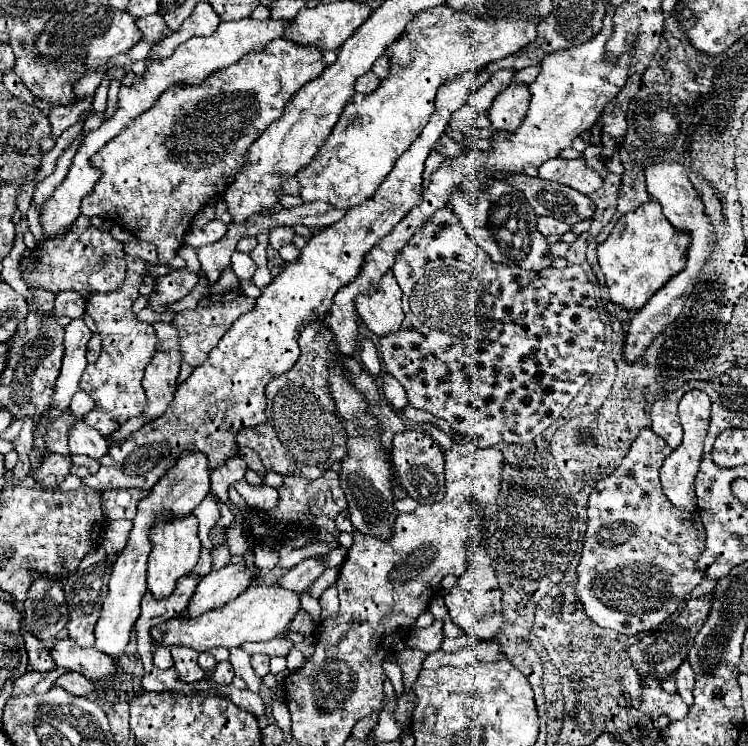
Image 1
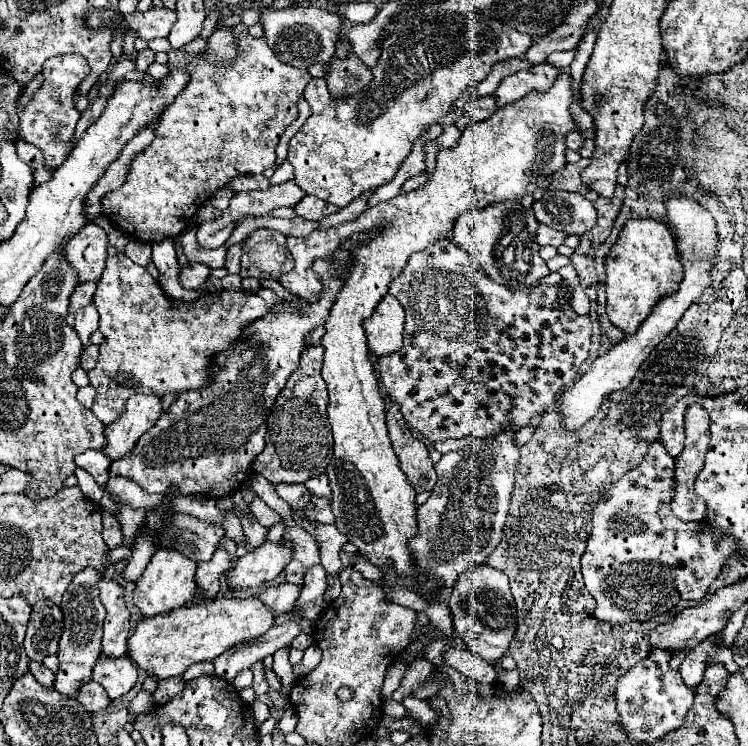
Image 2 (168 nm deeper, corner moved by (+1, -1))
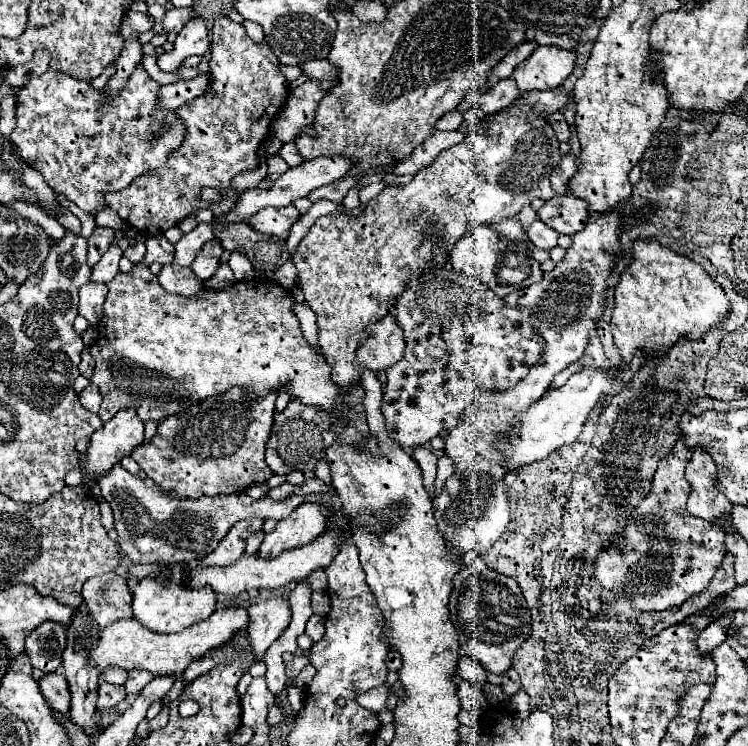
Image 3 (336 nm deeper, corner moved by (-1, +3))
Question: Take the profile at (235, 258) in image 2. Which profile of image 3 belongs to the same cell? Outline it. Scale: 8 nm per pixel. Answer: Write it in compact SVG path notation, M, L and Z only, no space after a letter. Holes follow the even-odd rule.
M220 264L216 270L216 276L212 276L208 282L204 282L206 288L214 288L214 290L222 290L232 284L234 284L234 274L228 264Z

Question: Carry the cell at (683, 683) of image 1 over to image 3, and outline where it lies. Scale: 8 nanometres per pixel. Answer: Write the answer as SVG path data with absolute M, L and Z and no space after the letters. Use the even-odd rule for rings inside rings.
M726 614L726 616L720 616L708 624L708 628L700 634L700 638L696 642L700 654L710 654L718 644L722 644L726 640L730 622L732 622L732 614Z

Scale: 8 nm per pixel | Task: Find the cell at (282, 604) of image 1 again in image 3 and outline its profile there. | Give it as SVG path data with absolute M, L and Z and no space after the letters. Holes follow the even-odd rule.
M222 606L216 612L212 612L208 620L198 622L178 634L150 632L148 628L142 628L142 624L138 624L138 620L134 618L118 620L110 624L108 628L100 630L100 640L98 640L96 650L92 650L90 654L90 664L96 666L98 670L104 670L106 666L114 664L124 670L142 668L142 670L152 672L154 676L180 676L190 666L190 662L202 658L206 652L214 648L220 648L234 634L246 630L248 624L250 624L248 610L242 606L234 606L234 608Z

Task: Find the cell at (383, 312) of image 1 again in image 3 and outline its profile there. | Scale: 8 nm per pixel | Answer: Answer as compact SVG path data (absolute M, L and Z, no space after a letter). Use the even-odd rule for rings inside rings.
M390 312L364 328L364 342L356 352L356 368L380 372L396 364L404 356L404 332Z

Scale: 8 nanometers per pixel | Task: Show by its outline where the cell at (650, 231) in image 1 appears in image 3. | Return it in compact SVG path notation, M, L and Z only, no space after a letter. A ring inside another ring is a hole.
M634 240L632 254L634 256L630 266L622 272L614 288L614 314L610 320L614 342L620 348L624 362L630 362L638 348L644 348L648 354L662 354L682 336L700 338L710 326L714 326L728 314L730 302L724 296L724 290L692 258L670 248L662 248L658 240Z

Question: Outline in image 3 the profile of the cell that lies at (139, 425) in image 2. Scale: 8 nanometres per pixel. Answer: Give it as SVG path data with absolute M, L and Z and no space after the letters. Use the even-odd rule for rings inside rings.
M122 410L112 420L104 422L104 426L98 432L94 432L94 436L90 436L88 458L86 458L86 462L84 462L84 458L80 458L80 468L96 480L98 474L108 472L116 462L120 462L124 456L128 456L134 446L138 446L142 442L144 442L144 424L138 416L138 412Z

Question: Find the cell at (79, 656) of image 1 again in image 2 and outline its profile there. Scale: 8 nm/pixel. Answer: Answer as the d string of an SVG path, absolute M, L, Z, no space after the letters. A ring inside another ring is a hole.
M100 656L96 670L92 672L92 680L102 684L110 698L122 698L134 688L138 680L138 672L126 656L116 658L116 660Z

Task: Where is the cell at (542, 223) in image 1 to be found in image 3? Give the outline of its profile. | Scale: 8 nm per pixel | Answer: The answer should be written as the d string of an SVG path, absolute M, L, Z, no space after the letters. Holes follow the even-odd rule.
M534 220L530 224L528 236L534 242L534 246L544 248L544 250L552 250L556 246L556 240L558 240L558 232L554 232L554 228L546 226L542 220Z

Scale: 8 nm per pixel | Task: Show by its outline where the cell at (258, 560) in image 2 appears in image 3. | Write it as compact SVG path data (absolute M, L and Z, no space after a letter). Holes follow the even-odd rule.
M304 502L300 504L288 518L280 520L276 530L266 534L260 544L260 558L274 558L290 548L298 548L318 538L324 532L324 524L328 518L328 506Z

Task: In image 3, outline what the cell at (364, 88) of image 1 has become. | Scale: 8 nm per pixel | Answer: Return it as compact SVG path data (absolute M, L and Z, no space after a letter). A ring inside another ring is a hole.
M312 60L302 64L302 72L306 72L312 80L336 80L338 78L338 68L330 64L328 60Z

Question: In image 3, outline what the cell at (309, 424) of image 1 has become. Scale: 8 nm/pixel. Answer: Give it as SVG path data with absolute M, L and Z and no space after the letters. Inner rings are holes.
M290 400L290 404L274 416L270 440L266 444L266 464L274 474L286 476L294 470L308 472L314 470L316 464L324 458L326 448L334 442L332 422L322 408L310 408L300 400Z

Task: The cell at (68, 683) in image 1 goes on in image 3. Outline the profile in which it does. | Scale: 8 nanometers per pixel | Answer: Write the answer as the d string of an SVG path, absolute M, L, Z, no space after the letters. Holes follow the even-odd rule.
M100 680L100 688L98 688L98 710L112 708L120 700L124 700L124 698L126 698L126 692L124 692L122 686L114 686L114 684L108 684L108 682Z

